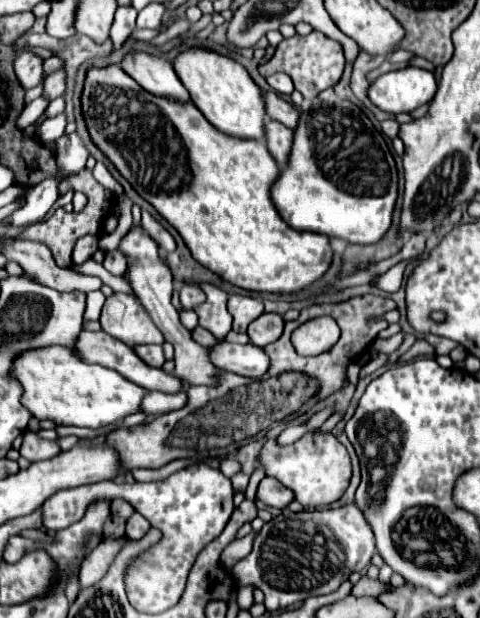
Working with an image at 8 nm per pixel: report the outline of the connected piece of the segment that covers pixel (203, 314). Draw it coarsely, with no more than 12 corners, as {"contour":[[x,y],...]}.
{"contour":[[195,282],[207,294],[197,306],[199,326],[217,340],[231,330],[227,294]]}

